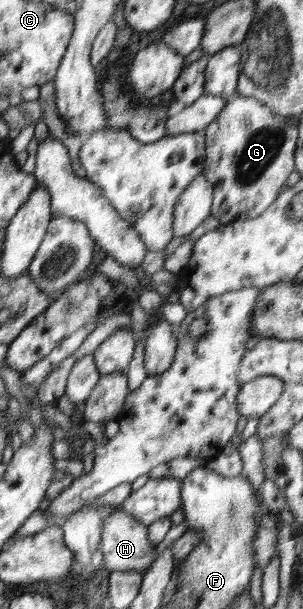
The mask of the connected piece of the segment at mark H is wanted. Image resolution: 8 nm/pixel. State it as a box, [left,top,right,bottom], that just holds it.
[100,508,157,574]

